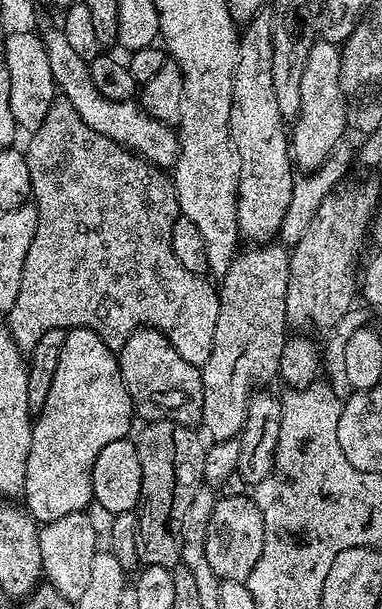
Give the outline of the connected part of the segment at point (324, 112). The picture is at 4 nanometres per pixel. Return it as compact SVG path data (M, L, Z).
M321 38L315 39L308 50L308 62L304 62L304 74L300 74L300 110L289 142L293 163L303 173L316 171L348 132L346 103L340 86L341 57L339 45Z

